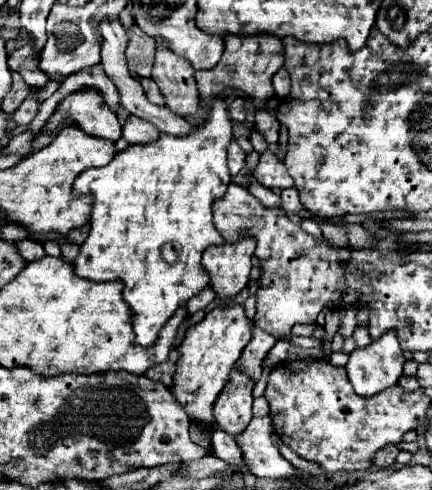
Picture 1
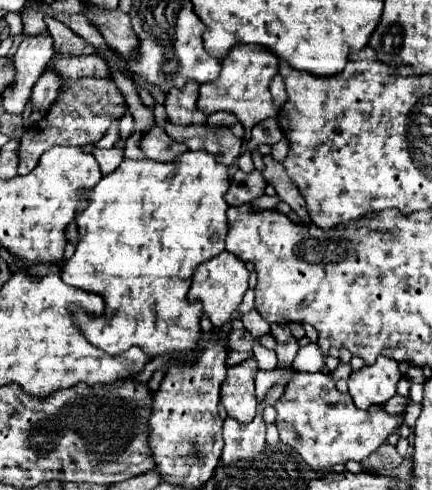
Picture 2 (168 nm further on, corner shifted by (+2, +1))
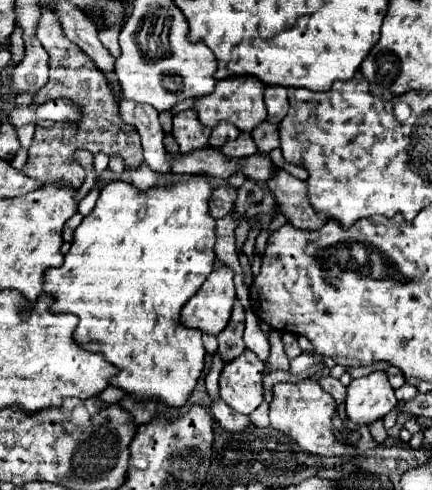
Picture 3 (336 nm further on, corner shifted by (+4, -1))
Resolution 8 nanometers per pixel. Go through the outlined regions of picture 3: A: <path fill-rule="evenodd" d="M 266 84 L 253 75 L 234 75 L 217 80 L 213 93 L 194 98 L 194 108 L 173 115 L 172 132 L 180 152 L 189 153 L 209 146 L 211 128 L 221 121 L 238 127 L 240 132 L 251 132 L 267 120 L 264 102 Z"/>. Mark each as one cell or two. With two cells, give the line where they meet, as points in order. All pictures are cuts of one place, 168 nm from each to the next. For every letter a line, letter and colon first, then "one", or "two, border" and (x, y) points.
A: two, border (192, 108), (196, 111), (198, 120), (210, 128)

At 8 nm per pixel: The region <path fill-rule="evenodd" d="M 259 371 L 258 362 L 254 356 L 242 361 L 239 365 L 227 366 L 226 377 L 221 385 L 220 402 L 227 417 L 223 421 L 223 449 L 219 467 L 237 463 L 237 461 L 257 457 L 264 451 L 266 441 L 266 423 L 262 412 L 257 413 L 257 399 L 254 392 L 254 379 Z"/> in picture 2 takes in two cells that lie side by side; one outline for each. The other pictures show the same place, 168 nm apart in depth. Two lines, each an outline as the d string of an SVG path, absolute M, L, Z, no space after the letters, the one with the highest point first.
M254 356L239 365L227 366L226 377L221 385L220 402L227 416L240 423L250 423L257 412L254 379L259 371Z
M262 412L255 413L250 423L240 423L227 416L223 421L223 449L219 467L237 463L237 461L257 457L264 451L266 441L266 423Z

